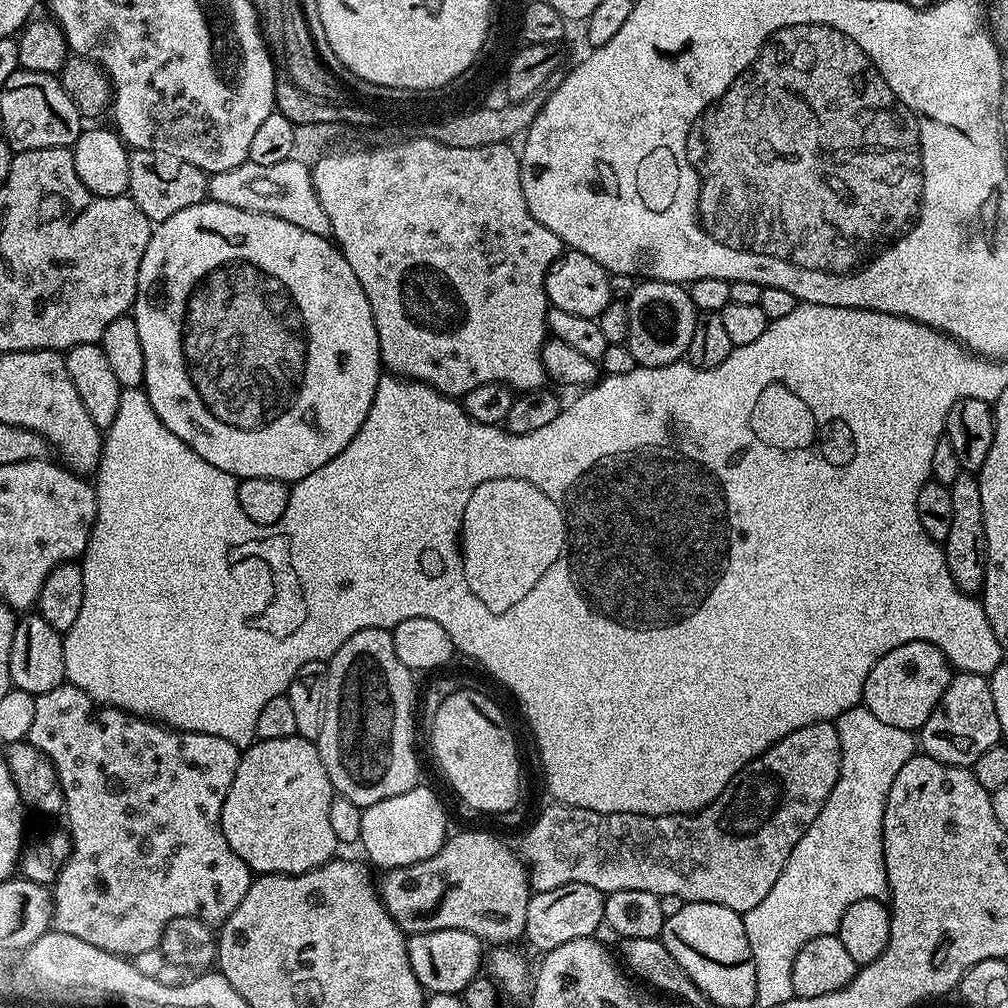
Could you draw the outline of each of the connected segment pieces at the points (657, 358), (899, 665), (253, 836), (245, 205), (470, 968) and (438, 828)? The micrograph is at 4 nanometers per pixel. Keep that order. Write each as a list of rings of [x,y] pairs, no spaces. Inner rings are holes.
[[[641,279],[626,303],[630,314],[626,351],[639,367],[661,368],[685,359],[698,315],[685,285]]]
[[[906,642],[890,650],[890,654],[878,658],[878,662],[874,662],[874,670],[870,670],[870,678],[866,678],[863,707],[868,708],[870,714],[874,714],[881,722],[886,722],[889,726],[898,726],[898,730],[915,733],[926,722],[926,718],[930,718],[934,706],[938,706],[953,675],[952,665],[942,654],[942,650],[938,650],[938,646],[930,642]]]
[[[301,736],[256,740],[243,749],[230,794],[222,806],[222,834],[230,842],[230,850],[246,862],[253,873],[273,876],[297,876],[322,866],[337,855],[338,842],[330,827],[330,802],[334,789],[322,766],[315,743]]]
[[[299,158],[274,162],[274,166],[247,163],[234,166],[234,170],[213,172],[208,178],[208,194],[222,206],[238,206],[238,210],[270,214],[282,218],[282,222],[302,226],[302,230],[310,230],[310,234],[331,237],[330,218],[326,210],[322,210],[322,202],[318,202],[309,165],[304,165]]]
[[[438,930],[437,932],[418,932],[408,936],[408,957],[425,993],[442,994],[463,993],[467,984],[478,976],[485,959],[485,949],[480,949],[482,942],[466,930]]]
[[[417,786],[406,790],[406,794],[394,794],[394,798],[374,802],[363,809],[362,834],[358,844],[364,847],[365,854],[369,856],[367,859],[373,865],[376,863],[380,870],[387,870],[405,868],[438,854],[449,835],[443,802],[436,797],[434,789]]]

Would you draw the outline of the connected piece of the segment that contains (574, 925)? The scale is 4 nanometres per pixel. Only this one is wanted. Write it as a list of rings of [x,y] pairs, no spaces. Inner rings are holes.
[[[582,882],[566,886],[554,886],[554,890],[532,892],[526,906],[526,926],[523,939],[529,940],[540,954],[554,950],[565,942],[574,942],[574,938],[595,937],[596,931],[604,924],[605,893],[594,890]]]

